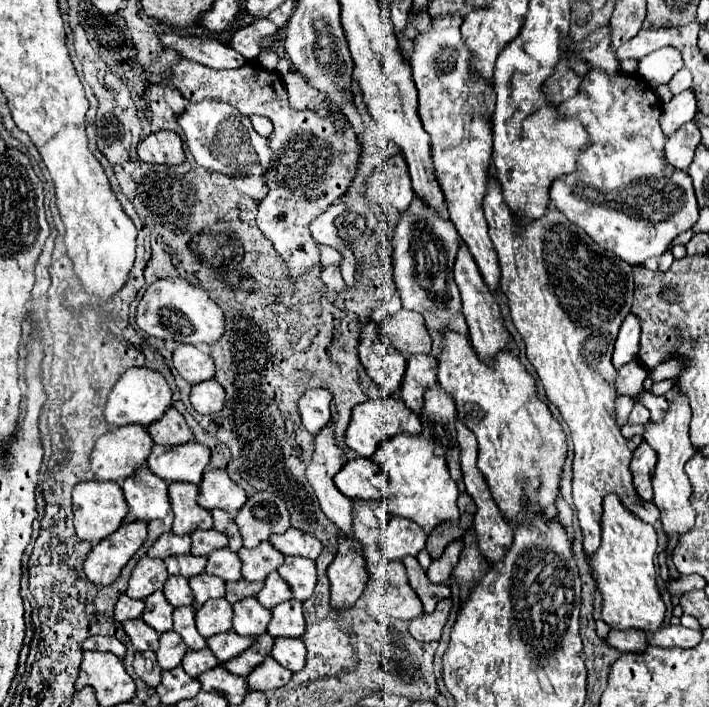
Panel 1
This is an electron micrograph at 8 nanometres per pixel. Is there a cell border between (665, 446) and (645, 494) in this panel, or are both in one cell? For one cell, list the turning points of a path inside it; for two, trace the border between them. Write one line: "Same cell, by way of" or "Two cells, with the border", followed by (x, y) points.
Two cells, with the border (645, 441), (656, 451), (657, 454), (657, 464), (652, 476), (652, 501)

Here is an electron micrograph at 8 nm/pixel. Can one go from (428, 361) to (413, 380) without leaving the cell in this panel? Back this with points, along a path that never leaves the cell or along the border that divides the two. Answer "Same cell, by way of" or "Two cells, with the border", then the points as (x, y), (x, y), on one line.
Same cell, by way of (409, 379)

